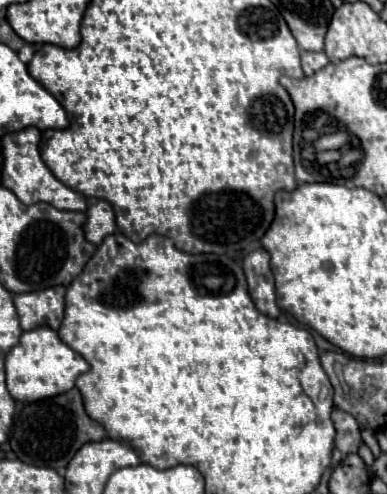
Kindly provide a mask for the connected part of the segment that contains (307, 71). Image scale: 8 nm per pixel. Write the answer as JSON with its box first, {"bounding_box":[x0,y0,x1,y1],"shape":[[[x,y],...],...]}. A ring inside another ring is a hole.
{"bounding_box":[302,51,328,75],"shape":[[[302,51],[302,69],[304,69],[304,75],[312,75],[316,73],[318,69],[322,69],[324,65],[328,65],[328,57],[326,53],[312,53],[312,51]]]}

